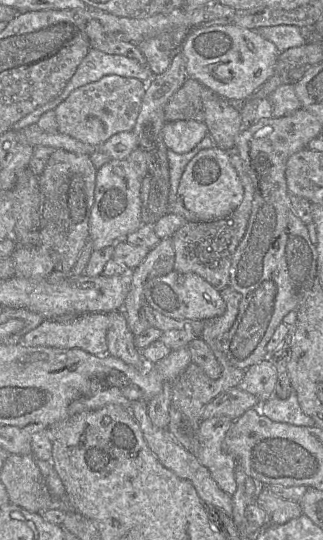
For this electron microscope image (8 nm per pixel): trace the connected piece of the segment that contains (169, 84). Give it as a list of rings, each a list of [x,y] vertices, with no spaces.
[[[179,50],[173,54],[169,68],[164,73],[153,76],[146,85],[141,109],[133,129],[133,132],[138,139],[138,148],[141,148],[145,153],[148,174],[150,175],[150,194],[148,205],[141,212],[142,224],[154,225],[160,218],[170,213],[170,170],[167,157],[168,148],[163,140],[163,128],[167,124],[165,119],[165,107],[170,98],[183,86],[187,78],[186,58],[181,50]]]

